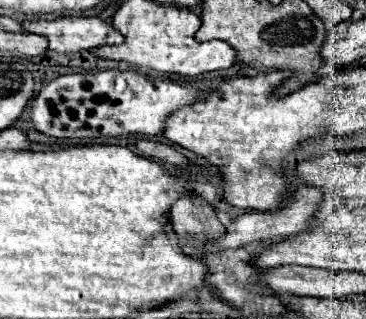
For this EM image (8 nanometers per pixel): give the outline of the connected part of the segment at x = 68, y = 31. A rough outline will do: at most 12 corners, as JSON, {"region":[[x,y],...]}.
{"region":[[102,18],[26,20],[26,32],[46,36],[52,52],[122,44]]}

